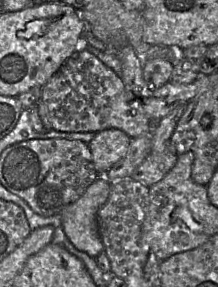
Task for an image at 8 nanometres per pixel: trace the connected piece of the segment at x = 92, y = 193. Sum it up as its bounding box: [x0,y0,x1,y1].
[59,176,109,258]

